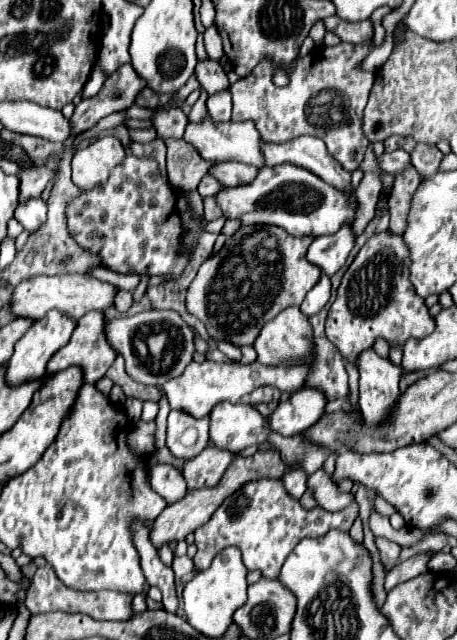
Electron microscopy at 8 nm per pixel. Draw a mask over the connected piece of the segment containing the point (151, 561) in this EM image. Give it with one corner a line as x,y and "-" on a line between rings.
141,522
133,524
131,536
133,536
133,542
137,546
137,552
139,552
139,558
141,558
141,568
143,568
143,574
147,578
147,584
157,586
163,594
165,610
171,612
171,614
177,614
179,598
177,598
177,592
175,592
173,570
159,560
157,550
149,540
149,530
143,528

